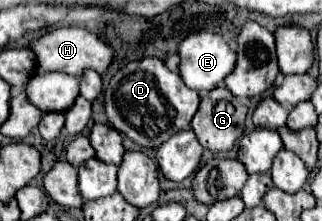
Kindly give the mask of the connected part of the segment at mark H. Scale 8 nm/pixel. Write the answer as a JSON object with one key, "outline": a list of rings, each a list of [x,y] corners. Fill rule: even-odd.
{"outline":[[[60,27],[44,33],[38,39],[32,39],[28,49],[36,55],[36,63],[40,71],[64,71],[68,75],[82,75],[82,69],[94,69],[100,75],[108,69],[112,61],[112,49],[100,41],[96,35],[88,33],[80,27]]]}

